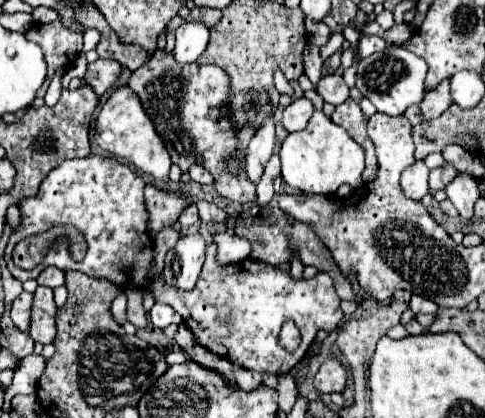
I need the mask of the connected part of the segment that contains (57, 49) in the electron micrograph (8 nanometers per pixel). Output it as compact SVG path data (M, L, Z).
M55 19L53 23L35 23L25 37L29 41L35 41L43 47L43 55L47 61L47 79L37 91L37 97L43 97L55 71L67 69L69 65L75 65L75 61L81 57L83 49L83 33L73 31L63 25L61 19Z

